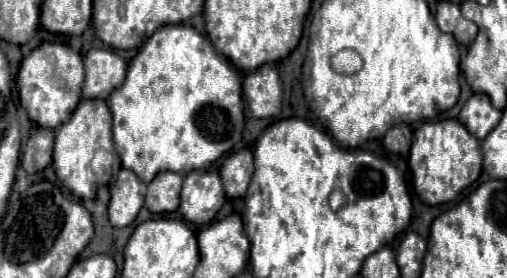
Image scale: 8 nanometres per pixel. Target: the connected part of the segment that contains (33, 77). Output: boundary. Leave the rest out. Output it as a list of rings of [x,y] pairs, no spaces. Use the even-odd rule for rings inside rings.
[[[42,44],[26,56],[18,70],[20,106],[28,112],[30,120],[42,128],[56,128],[72,116],[80,102],[80,88],[84,82],[82,56],[66,44]]]

